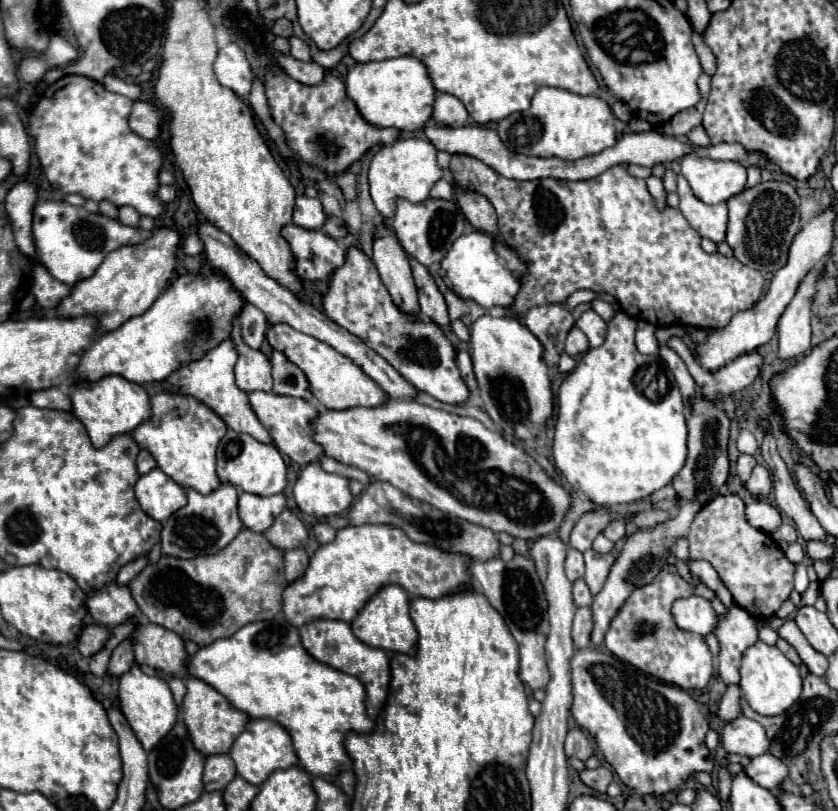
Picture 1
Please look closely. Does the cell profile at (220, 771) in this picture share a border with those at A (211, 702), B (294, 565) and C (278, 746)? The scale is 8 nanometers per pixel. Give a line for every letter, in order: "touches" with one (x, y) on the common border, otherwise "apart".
A: touches (217, 753)
B: apart
C: touches (234, 763)

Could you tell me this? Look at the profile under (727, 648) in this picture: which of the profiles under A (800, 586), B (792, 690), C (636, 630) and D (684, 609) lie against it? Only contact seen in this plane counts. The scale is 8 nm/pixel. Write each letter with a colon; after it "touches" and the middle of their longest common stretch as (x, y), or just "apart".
A: apart
B: touches (741, 660)
C: touches (715, 665)
D: touches (715, 623)

